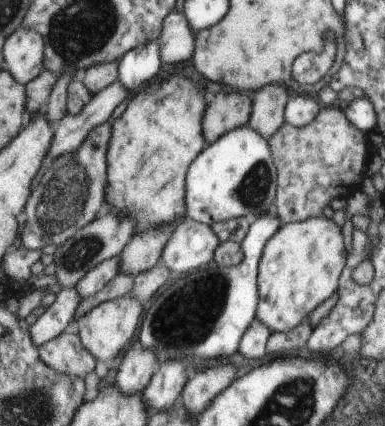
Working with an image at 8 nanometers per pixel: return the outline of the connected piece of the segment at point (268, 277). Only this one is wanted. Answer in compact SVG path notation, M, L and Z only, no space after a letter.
M311 216L295 223L286 223L267 240L258 264L259 300L254 318L269 328L269 332L290 331L316 306L322 304L338 284L338 274L344 268L344 240L331 218Z

